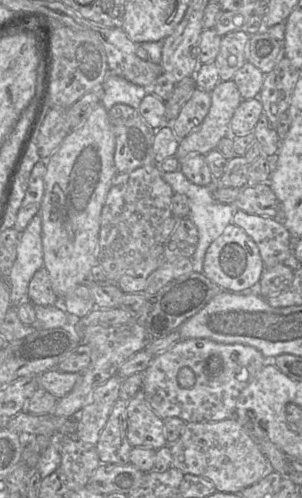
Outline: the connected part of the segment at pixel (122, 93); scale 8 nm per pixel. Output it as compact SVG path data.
M109 73L102 83L103 97L101 104L109 111L116 104L129 105L138 109L141 101L146 96L147 91L144 87L133 84L132 82Z

